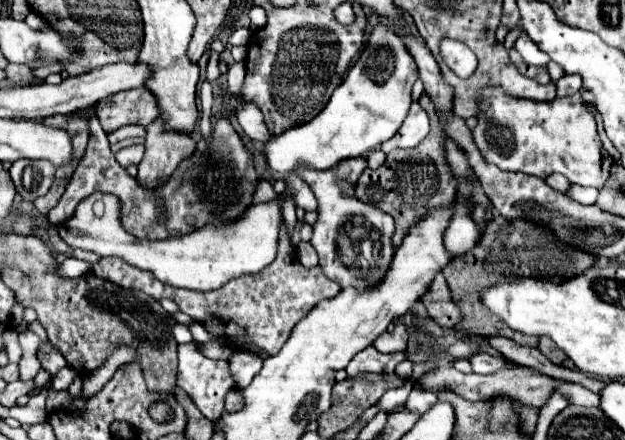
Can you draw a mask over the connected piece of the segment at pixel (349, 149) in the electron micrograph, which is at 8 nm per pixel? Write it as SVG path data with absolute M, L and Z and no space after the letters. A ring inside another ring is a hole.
M376 23L356 65L333 92L324 111L310 123L288 129L282 135L274 135L272 141L266 143L268 165L282 175L292 173L300 165L324 171L342 159L358 157L360 153L376 149L400 129L412 103L410 91L416 81L416 73L418 69L404 41L390 25Z

